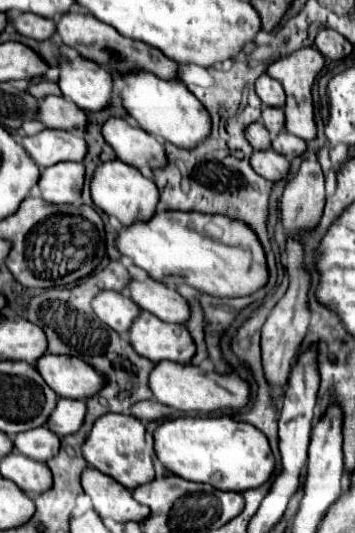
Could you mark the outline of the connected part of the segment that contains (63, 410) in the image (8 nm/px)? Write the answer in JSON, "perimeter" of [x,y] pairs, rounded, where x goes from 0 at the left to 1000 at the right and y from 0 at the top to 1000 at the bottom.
{"perimeter":[[[166,749],[166,760],[155,764],[144,790],[132,790],[132,801],[166,820],[211,816],[239,790],[239,775],[245,775],[245,760],[234,752]]]}

